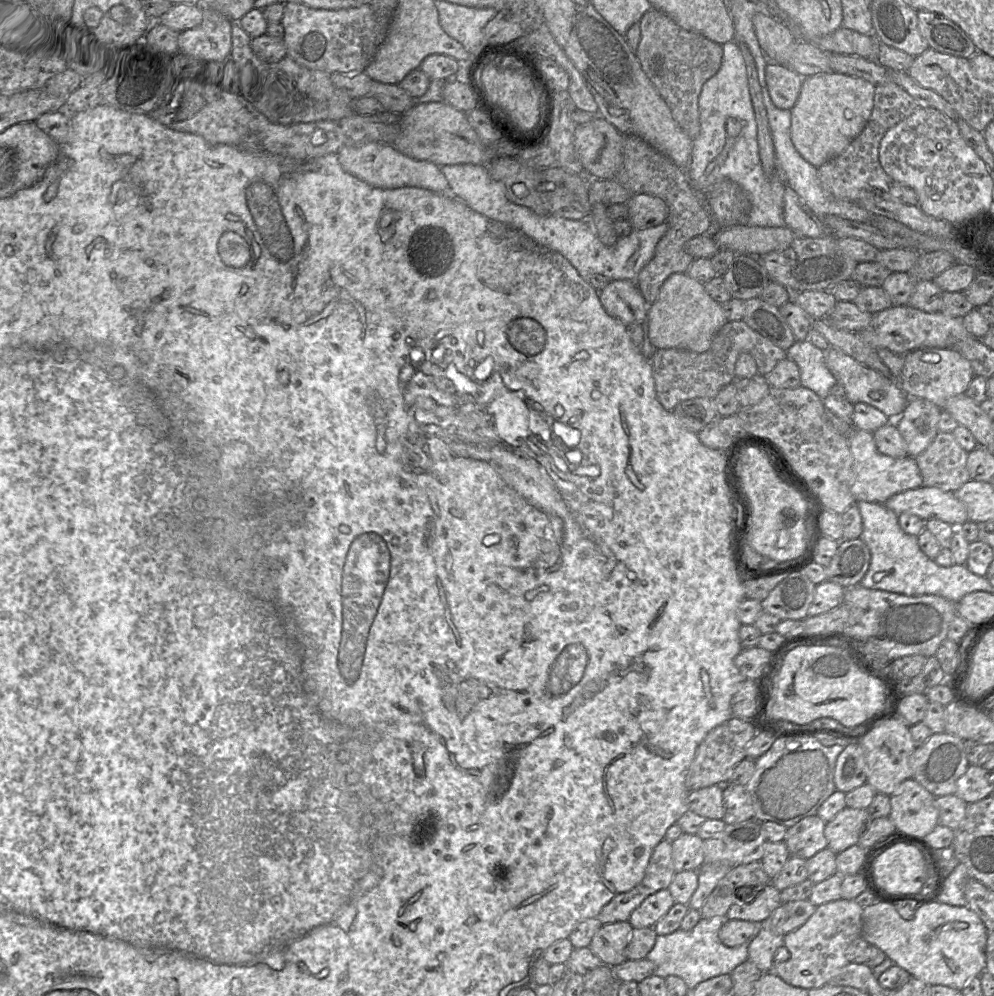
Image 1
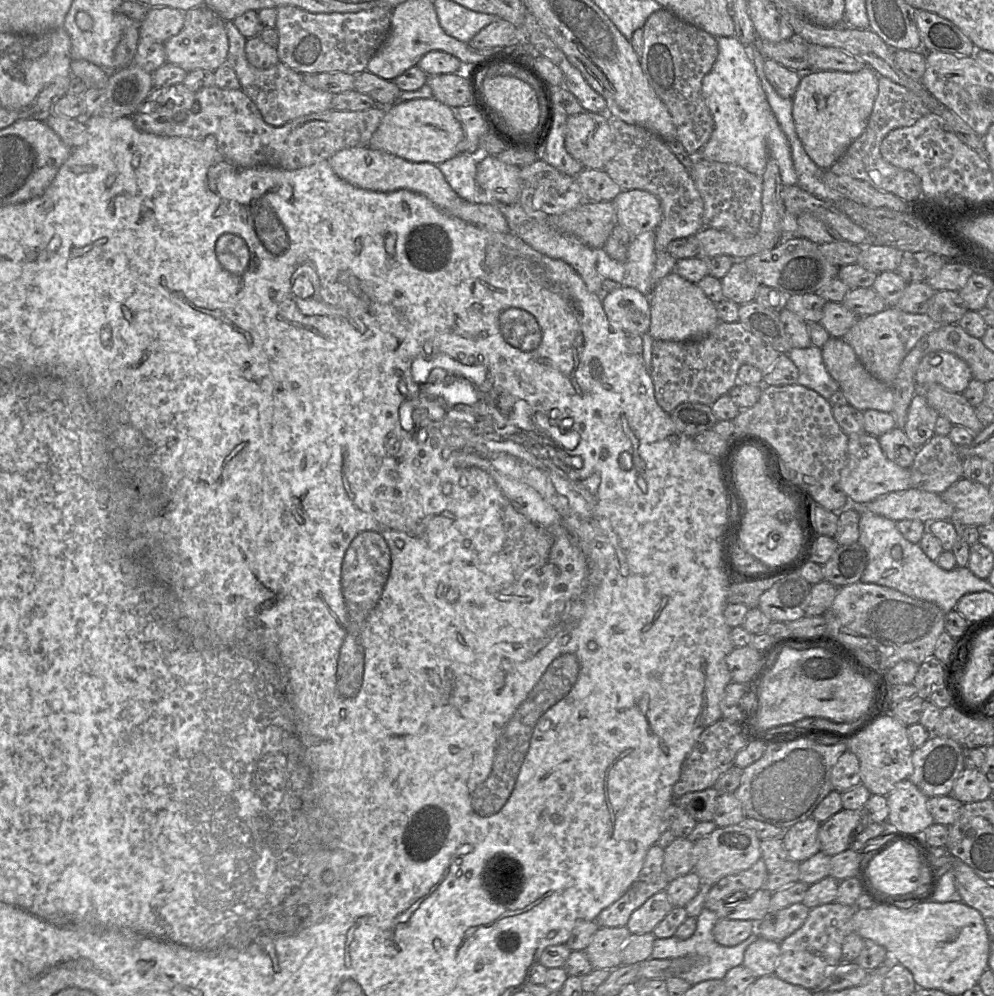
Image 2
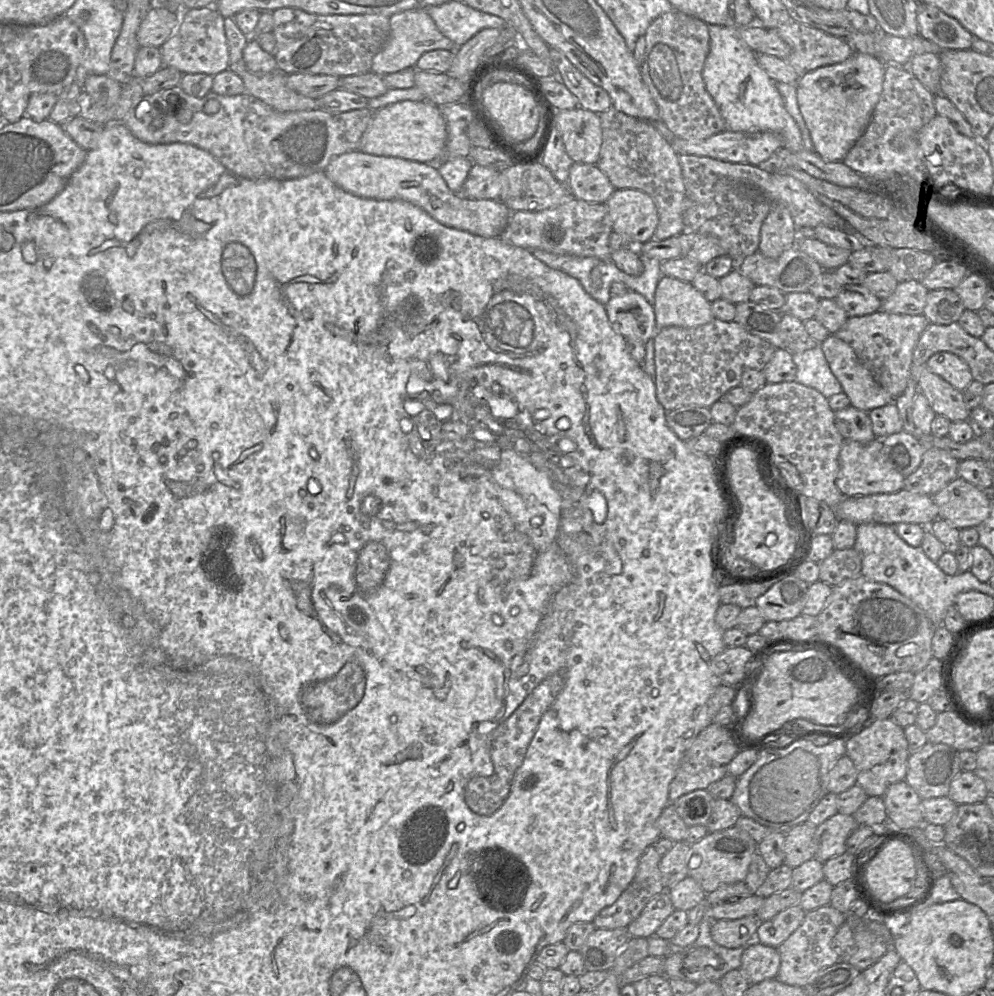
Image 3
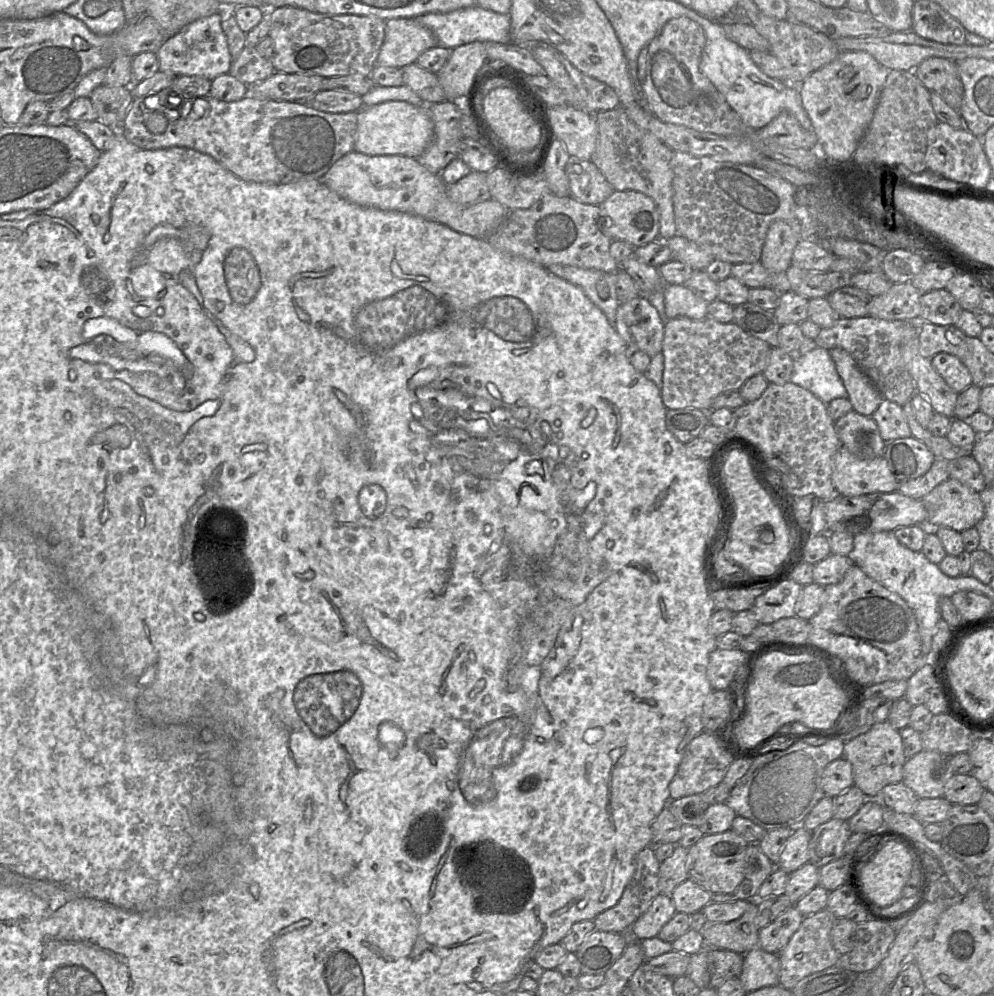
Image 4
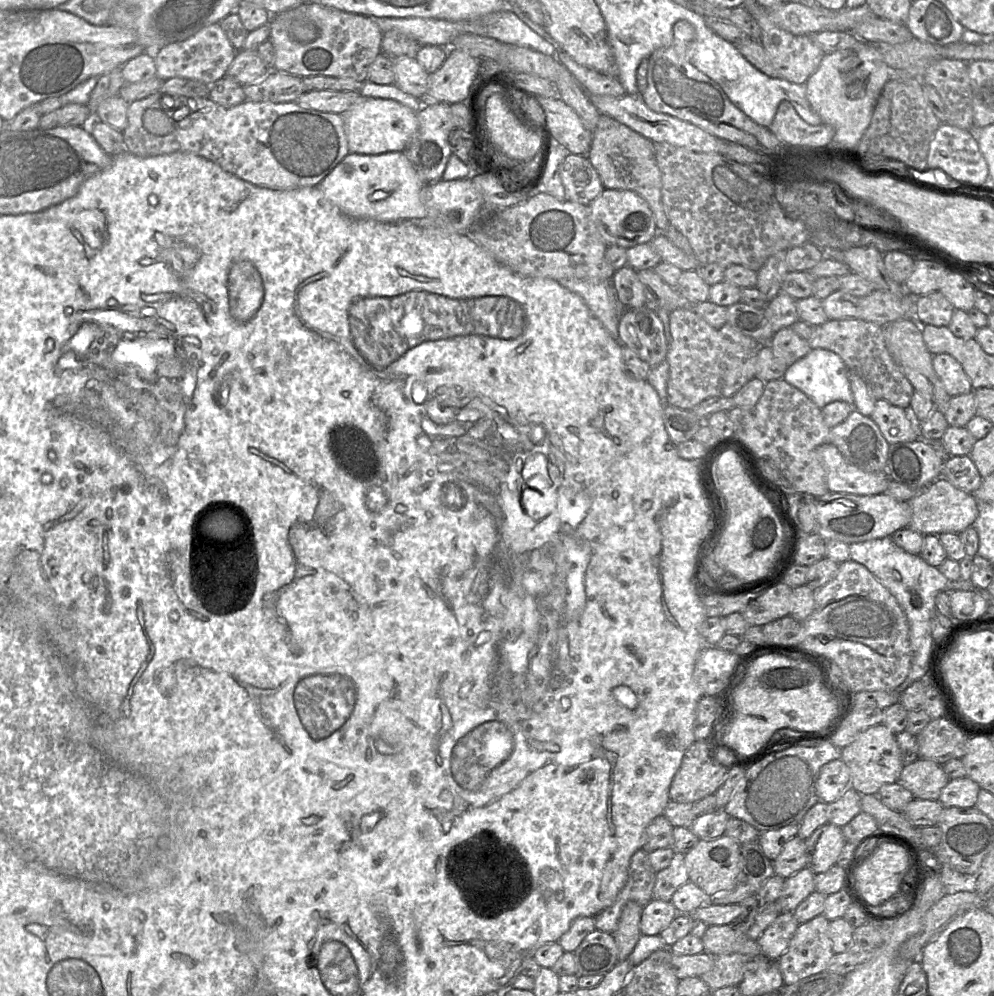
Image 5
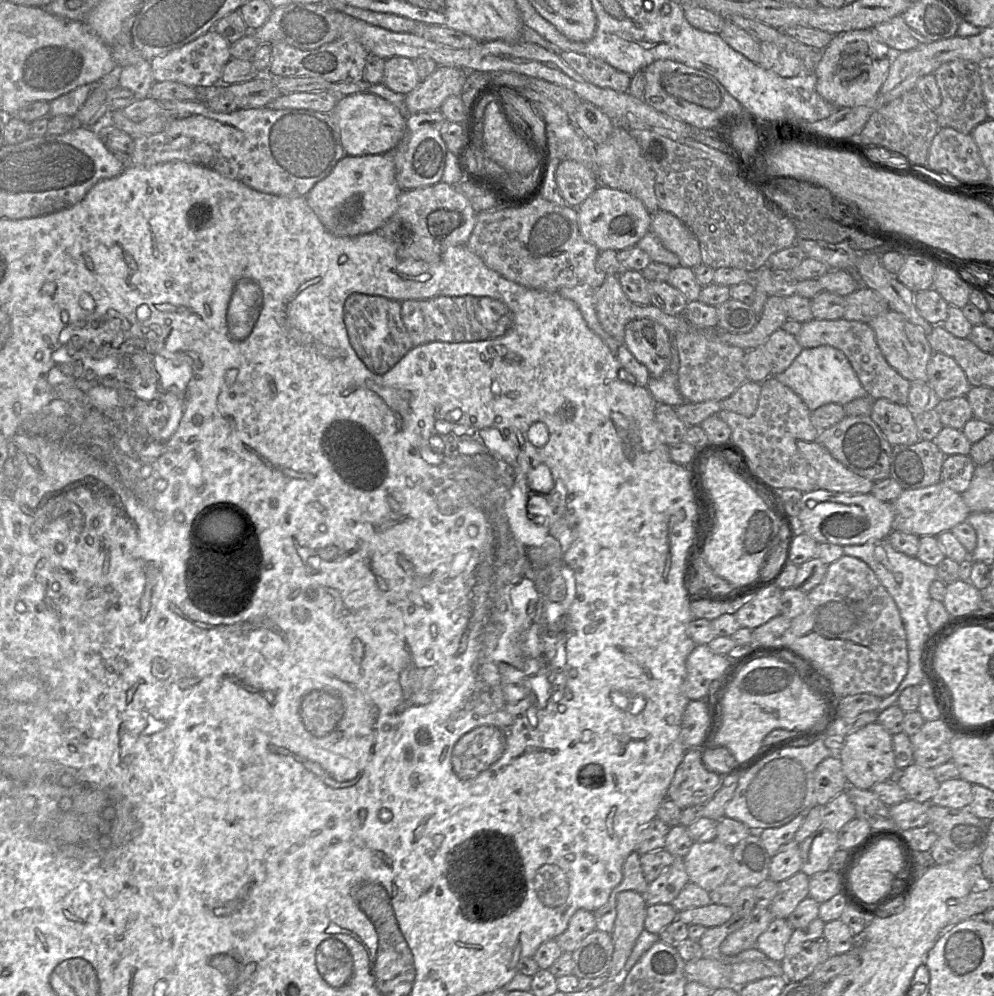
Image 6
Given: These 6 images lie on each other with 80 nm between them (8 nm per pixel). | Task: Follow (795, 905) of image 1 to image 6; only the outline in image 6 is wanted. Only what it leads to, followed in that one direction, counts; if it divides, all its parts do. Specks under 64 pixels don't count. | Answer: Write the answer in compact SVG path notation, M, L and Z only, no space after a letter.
M774 918L768 928L758 937L755 947L767 958L781 962L785 956L785 946L794 929L785 918Z

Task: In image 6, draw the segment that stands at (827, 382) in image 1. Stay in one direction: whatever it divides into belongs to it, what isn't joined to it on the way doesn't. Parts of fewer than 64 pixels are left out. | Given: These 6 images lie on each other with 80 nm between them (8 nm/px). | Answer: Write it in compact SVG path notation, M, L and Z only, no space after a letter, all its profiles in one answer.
M832 346L803 349L790 367L775 377L798 394L811 412L830 403L845 406L868 395L846 355Z

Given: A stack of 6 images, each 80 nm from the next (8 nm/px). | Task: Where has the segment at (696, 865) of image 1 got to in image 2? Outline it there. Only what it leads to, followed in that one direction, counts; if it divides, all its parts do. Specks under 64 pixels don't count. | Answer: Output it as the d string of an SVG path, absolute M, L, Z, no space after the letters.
M676 837L664 849L663 869L670 881L694 870L694 843L686 837Z

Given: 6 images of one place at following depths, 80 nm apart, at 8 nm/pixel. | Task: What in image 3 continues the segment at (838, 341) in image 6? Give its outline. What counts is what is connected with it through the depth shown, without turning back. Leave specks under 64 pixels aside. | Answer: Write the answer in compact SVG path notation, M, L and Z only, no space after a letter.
M879 310L866 316L849 317L846 323L831 335L843 340L854 350L863 365L894 401L909 383L914 349L929 324L924 315L891 314Z

